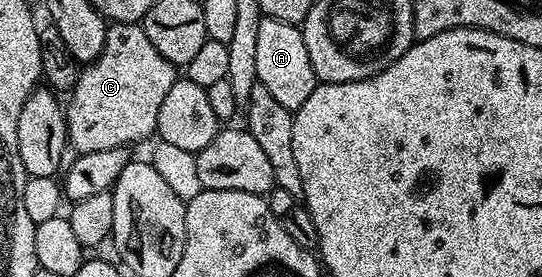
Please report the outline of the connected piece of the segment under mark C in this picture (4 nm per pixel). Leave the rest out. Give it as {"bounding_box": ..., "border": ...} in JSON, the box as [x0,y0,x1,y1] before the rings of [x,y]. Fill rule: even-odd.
{"bounding_box":[66,22,176,154],"border":[[[134,22],[108,25],[101,56],[78,71],[76,84],[66,99],[68,143],[74,149],[76,146],[79,154],[88,154],[118,146],[131,148],[134,142],[152,137],[157,128],[157,112],[176,77],[176,66],[153,48],[142,25]]]}

